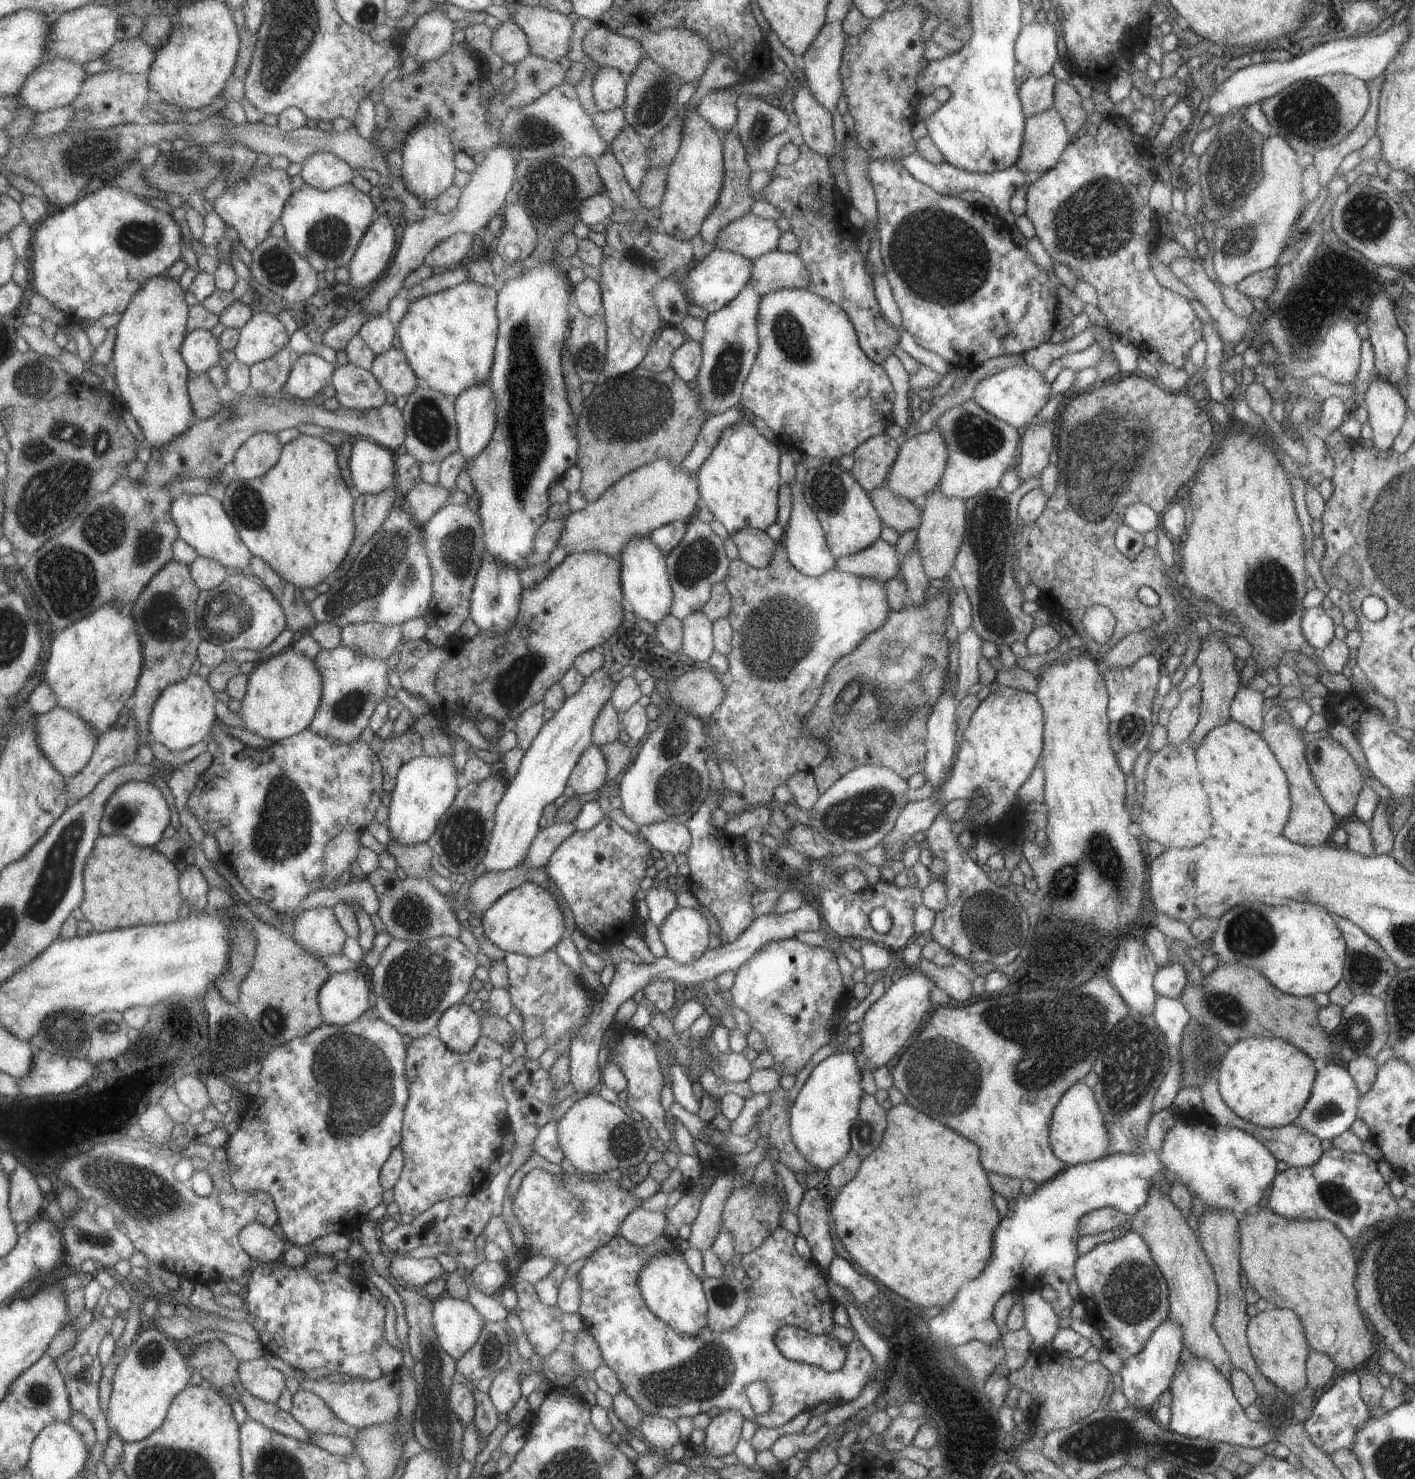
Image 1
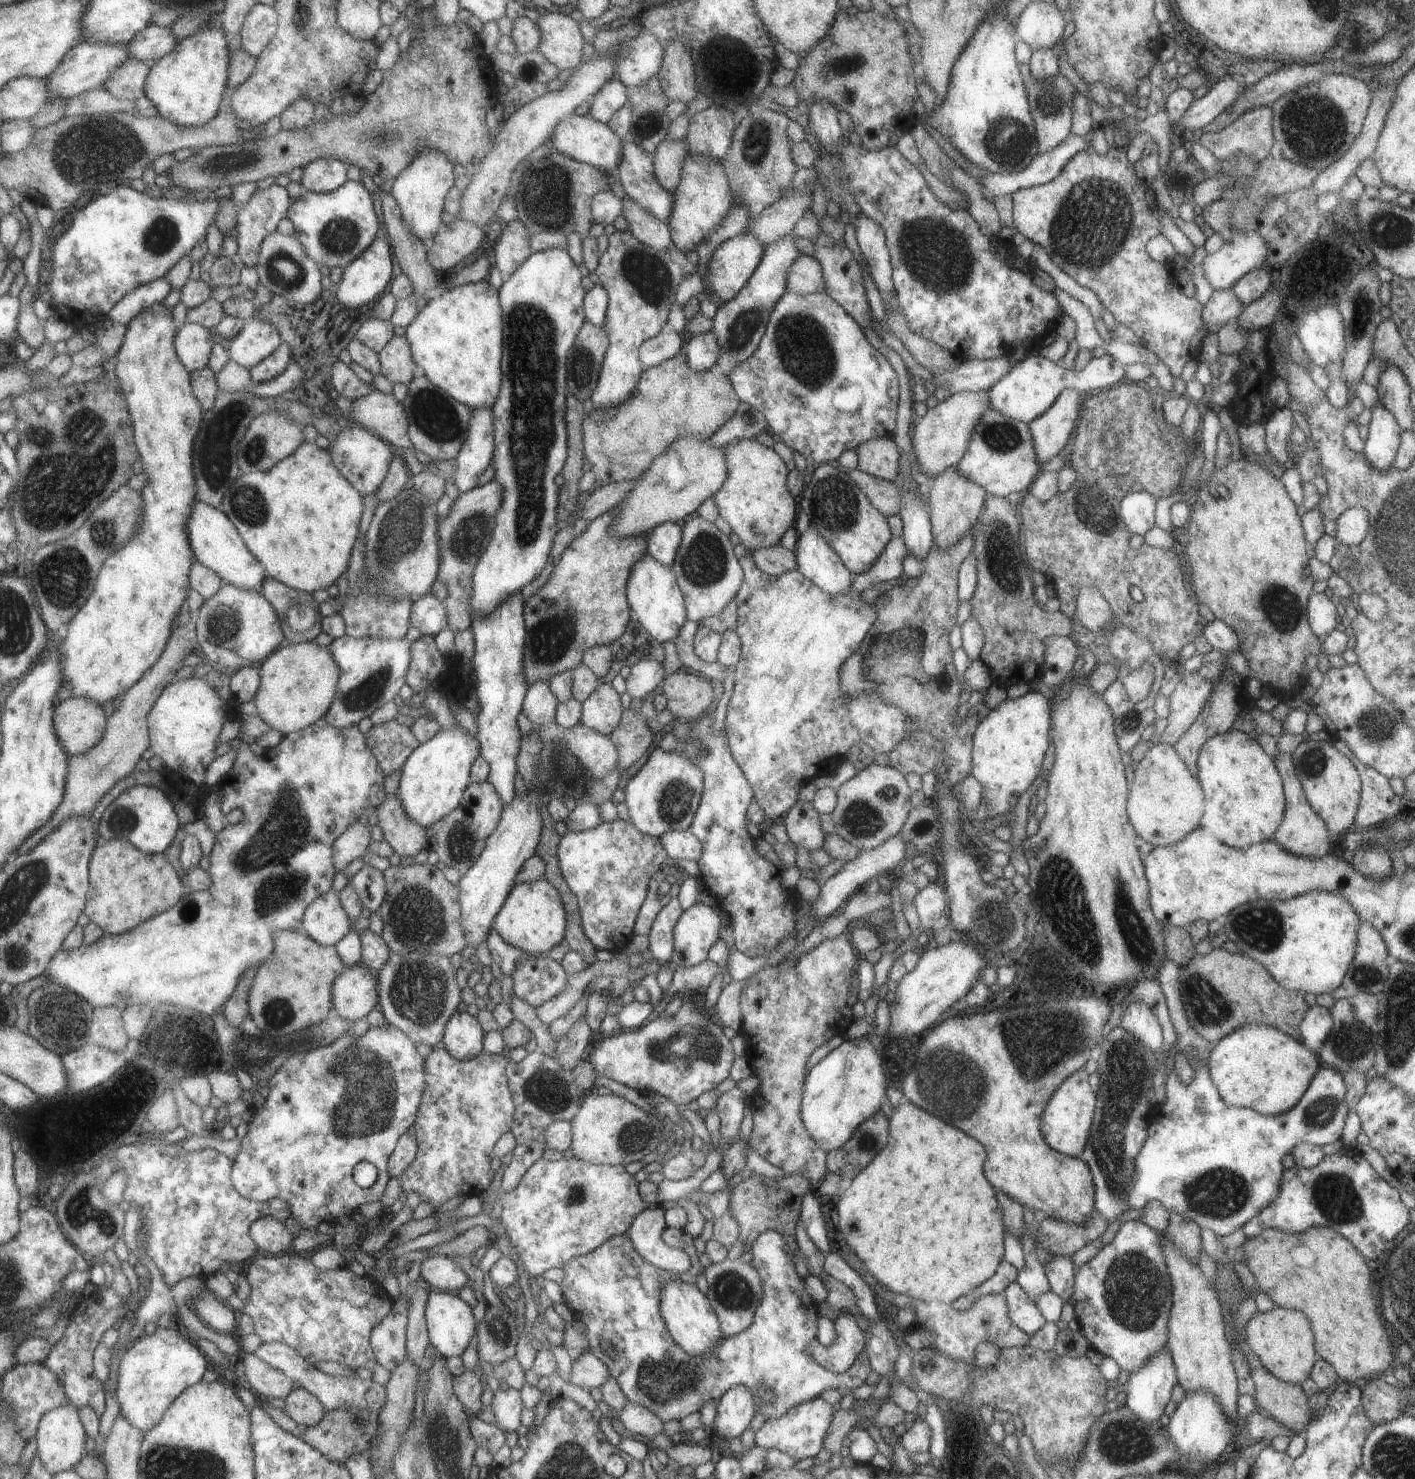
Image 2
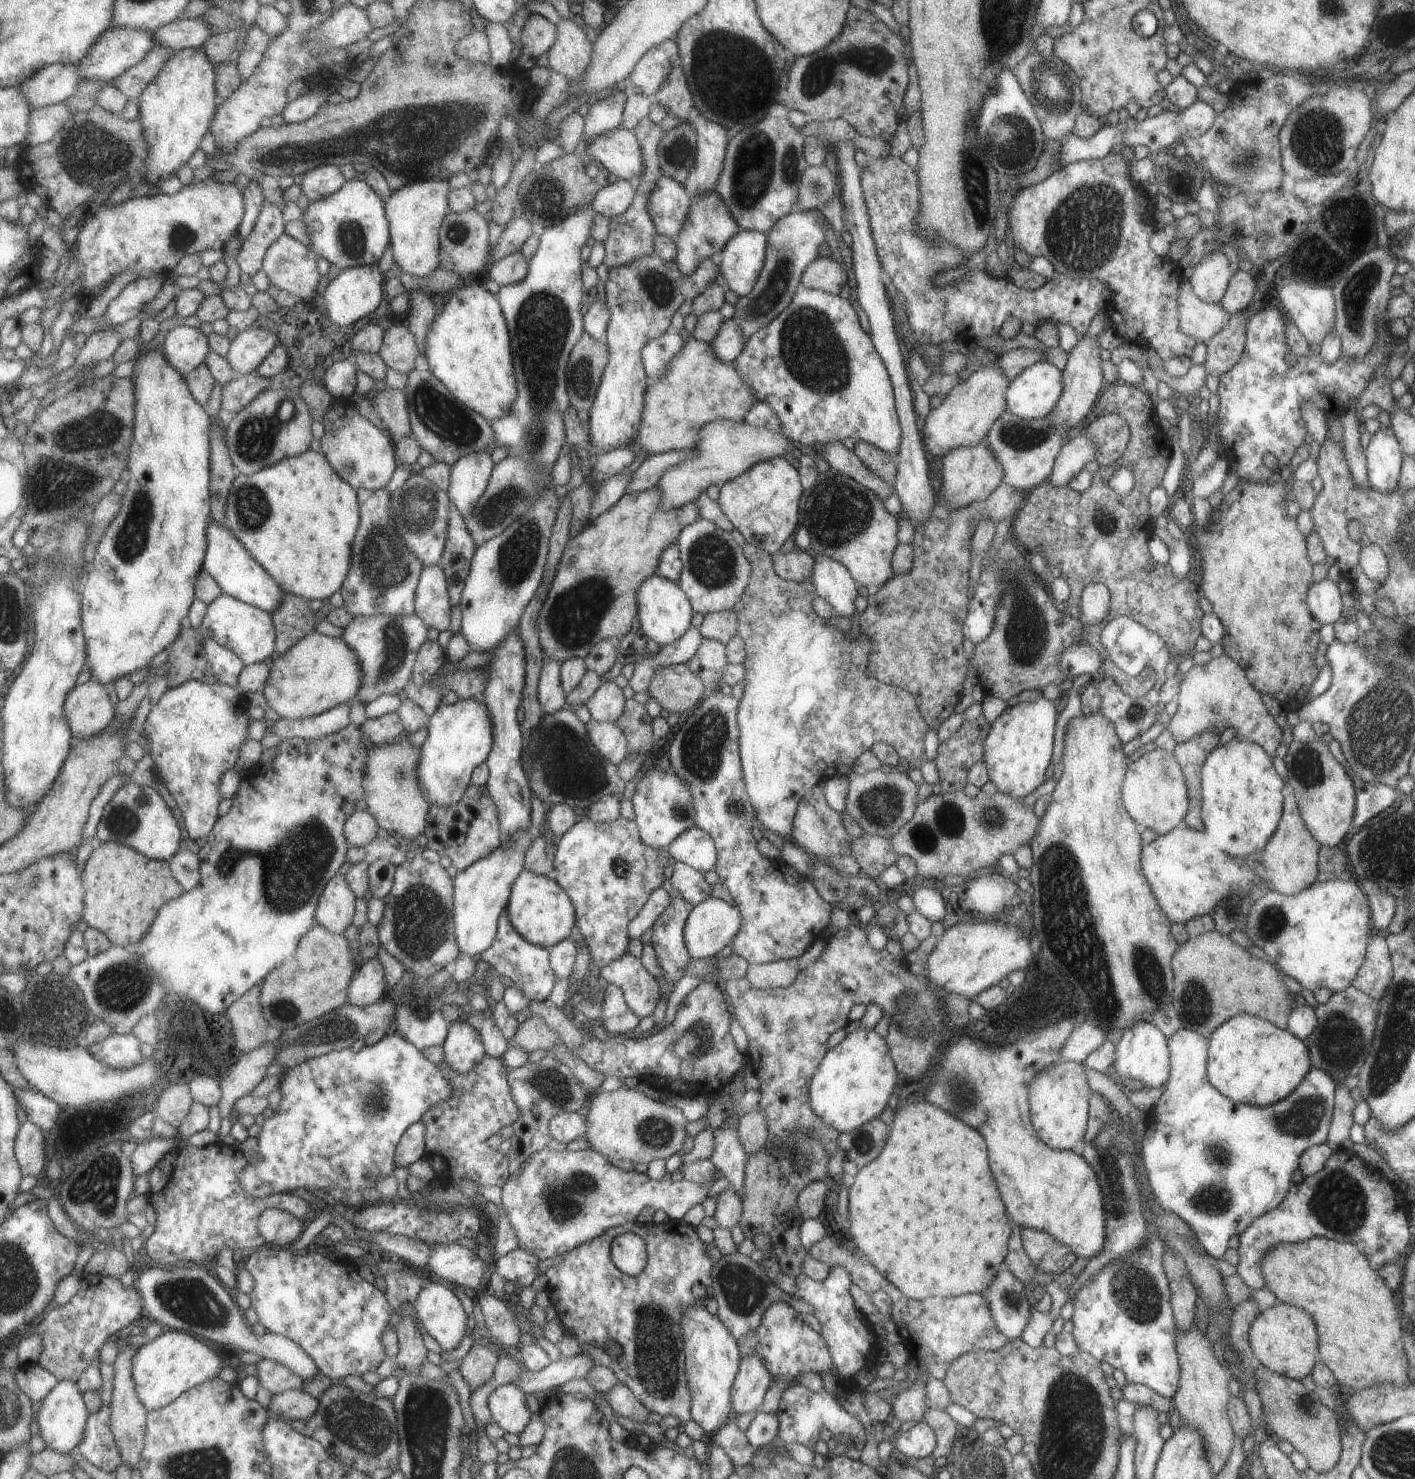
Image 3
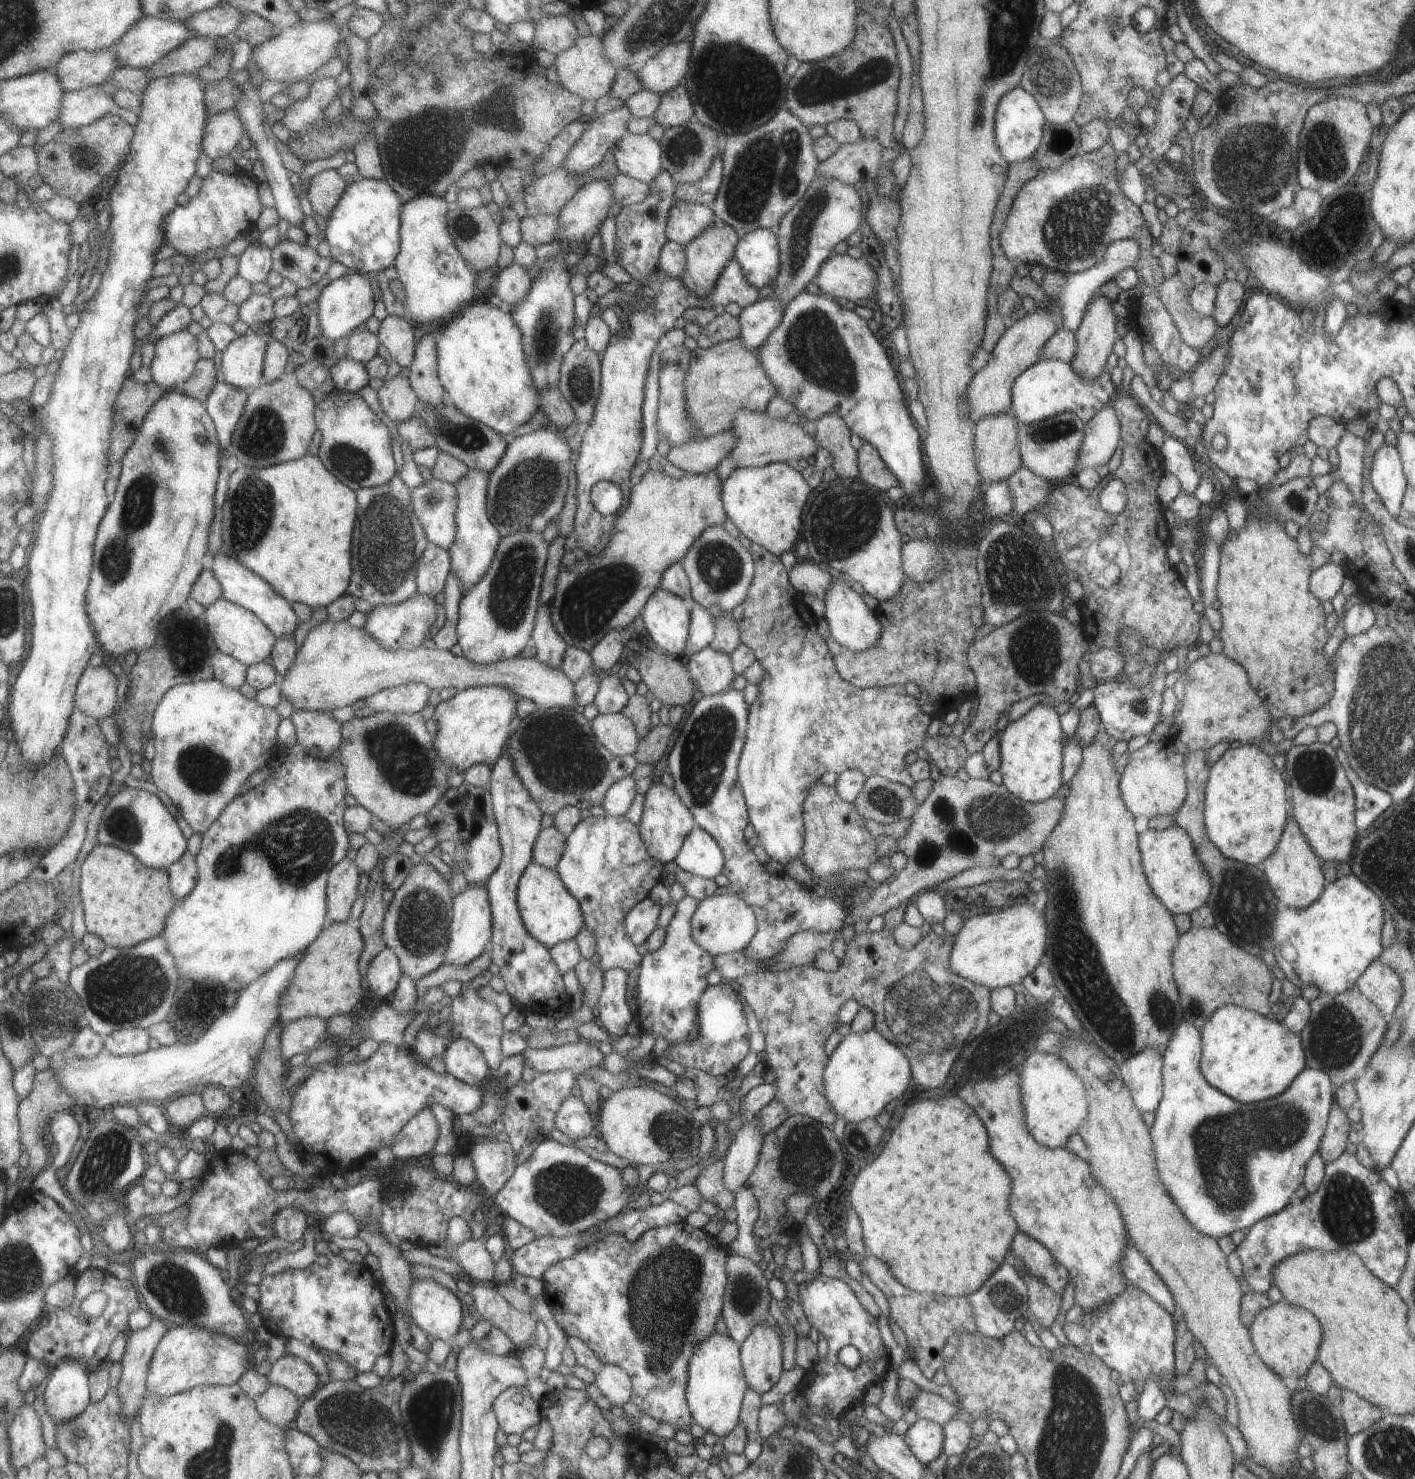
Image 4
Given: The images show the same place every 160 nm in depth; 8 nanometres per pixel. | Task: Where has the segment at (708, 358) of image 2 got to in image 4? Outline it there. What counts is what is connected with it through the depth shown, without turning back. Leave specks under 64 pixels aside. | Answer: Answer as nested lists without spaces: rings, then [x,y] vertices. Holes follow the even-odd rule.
[[[765,298],[753,302],[751,306],[742,308],[737,317],[739,320],[739,336],[741,344],[747,350],[755,350],[769,338],[769,332],[781,322],[785,304],[781,306],[777,300]]]

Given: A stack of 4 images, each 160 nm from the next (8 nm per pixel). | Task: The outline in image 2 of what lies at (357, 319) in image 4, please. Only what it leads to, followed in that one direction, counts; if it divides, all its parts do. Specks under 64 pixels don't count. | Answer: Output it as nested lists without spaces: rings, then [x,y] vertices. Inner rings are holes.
[[[387,236],[378,237],[365,254],[346,267],[342,279],[334,286],[345,306],[361,308],[387,290],[395,278],[391,245]]]

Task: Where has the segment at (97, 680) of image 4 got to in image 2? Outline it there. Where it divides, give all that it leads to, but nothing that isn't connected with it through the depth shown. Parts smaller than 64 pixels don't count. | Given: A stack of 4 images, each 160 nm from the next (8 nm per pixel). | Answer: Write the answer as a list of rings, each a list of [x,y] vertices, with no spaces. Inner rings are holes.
[[[83,696],[60,703],[54,716],[55,727],[69,757],[95,748],[105,737],[108,726],[103,706]]]

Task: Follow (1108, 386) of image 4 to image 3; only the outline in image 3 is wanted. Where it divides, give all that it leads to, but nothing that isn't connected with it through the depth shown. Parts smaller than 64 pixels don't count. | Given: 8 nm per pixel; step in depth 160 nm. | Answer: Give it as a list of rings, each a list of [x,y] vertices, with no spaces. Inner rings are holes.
[[[1035,362],[1009,381],[1004,398],[1007,411],[1022,420],[1050,414],[1063,390],[1062,371],[1049,362]]]

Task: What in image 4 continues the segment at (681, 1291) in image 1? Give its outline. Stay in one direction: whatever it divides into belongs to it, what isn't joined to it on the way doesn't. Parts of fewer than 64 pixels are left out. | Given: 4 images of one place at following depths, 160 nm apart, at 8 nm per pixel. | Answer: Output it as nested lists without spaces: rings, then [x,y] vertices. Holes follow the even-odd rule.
[[[713,1331],[692,1348],[687,1364],[685,1400],[693,1424],[721,1440],[738,1426],[741,1402],[746,1391],[747,1382],[741,1370],[739,1345],[730,1337]]]

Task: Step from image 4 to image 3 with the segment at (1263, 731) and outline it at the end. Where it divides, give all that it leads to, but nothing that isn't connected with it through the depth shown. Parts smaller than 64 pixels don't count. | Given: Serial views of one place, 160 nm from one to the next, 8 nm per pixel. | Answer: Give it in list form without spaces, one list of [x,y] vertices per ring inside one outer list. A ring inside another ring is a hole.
[[[1220,655],[1211,658],[1204,666],[1193,665],[1180,681],[1175,697],[1177,711],[1165,729],[1176,743],[1185,742],[1209,728],[1217,728],[1220,733],[1226,728],[1233,728],[1237,740],[1257,744],[1269,758],[1276,757],[1275,751],[1281,743],[1282,730],[1269,716],[1261,702],[1260,693],[1245,678],[1241,666],[1231,658]]]

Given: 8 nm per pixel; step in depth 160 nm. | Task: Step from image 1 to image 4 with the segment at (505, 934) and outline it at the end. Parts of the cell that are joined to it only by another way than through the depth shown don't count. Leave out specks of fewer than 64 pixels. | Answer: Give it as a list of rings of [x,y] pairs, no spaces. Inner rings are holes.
[[[529,862],[521,874],[520,881],[517,882],[516,898],[525,930],[545,947],[553,947],[555,944],[574,939],[584,926],[577,900],[563,887],[554,869]]]

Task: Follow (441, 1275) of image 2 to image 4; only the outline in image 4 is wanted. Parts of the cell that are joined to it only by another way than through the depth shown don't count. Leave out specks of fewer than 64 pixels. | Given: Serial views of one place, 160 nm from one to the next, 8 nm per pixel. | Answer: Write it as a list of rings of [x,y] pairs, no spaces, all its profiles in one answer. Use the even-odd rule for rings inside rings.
[[[449,1239],[449,1242],[443,1242],[439,1246],[429,1245],[425,1249],[433,1256],[457,1262],[473,1283],[493,1283],[495,1262],[481,1240],[471,1239],[457,1246]]]

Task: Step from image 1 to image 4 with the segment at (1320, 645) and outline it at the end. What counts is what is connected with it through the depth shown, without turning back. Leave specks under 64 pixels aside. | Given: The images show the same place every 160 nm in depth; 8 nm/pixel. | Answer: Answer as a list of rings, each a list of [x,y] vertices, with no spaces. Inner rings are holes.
[[[1331,562],[1314,569],[1309,576],[1309,592],[1319,598],[1319,602],[1329,602],[1340,590],[1343,579],[1347,577],[1344,565],[1337,566]]]

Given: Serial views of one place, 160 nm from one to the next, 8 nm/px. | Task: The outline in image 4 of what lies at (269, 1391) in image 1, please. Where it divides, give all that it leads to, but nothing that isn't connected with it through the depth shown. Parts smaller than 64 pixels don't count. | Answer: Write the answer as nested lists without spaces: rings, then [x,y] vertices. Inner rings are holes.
[[[285,1354],[277,1359],[267,1373],[271,1385],[291,1390],[301,1400],[312,1397],[321,1387],[319,1376],[307,1362]]]

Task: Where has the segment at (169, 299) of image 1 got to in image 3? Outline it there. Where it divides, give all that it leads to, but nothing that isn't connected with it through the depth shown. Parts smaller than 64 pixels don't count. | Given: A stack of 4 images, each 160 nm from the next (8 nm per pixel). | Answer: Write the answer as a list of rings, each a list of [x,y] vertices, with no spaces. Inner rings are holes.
[[[145,341],[143,348],[136,356],[134,364],[134,373],[131,379],[133,384],[137,386],[135,394],[137,394],[136,406],[136,426],[134,434],[134,442],[132,445],[132,454],[129,457],[128,471],[130,479],[127,482],[127,491],[123,494],[123,504],[117,518],[111,522],[111,526],[107,528],[105,536],[101,538],[96,555],[92,563],[86,570],[86,580],[82,588],[83,596],[83,626],[85,626],[84,634],[87,638],[87,660],[89,660],[89,668],[91,669],[92,678],[97,678],[103,684],[113,683],[117,678],[128,678],[133,672],[150,666],[153,659],[157,658],[159,652],[168,650],[178,639],[183,626],[187,622],[189,616],[189,608],[197,599],[197,582],[204,570],[205,558],[207,556],[207,546],[209,546],[208,528],[211,524],[213,494],[212,494],[212,443],[211,430],[213,430],[213,409],[203,407],[194,397],[189,389],[187,379],[177,370],[173,368],[167,358],[163,356],[161,347],[155,348],[153,342]]]

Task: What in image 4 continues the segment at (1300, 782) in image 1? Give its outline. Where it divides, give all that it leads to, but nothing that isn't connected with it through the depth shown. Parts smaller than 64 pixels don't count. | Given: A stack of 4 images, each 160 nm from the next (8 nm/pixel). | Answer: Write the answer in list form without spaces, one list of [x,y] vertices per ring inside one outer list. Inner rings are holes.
[[[1287,818],[1277,848],[1257,867],[1263,870],[1266,885],[1271,888],[1273,896],[1282,905],[1301,910],[1301,908],[1307,908],[1309,904],[1313,904],[1321,896],[1321,892],[1327,884],[1323,872],[1321,872],[1321,864],[1322,861],[1317,858],[1305,842],[1305,838],[1301,836],[1301,832],[1293,818]]]

